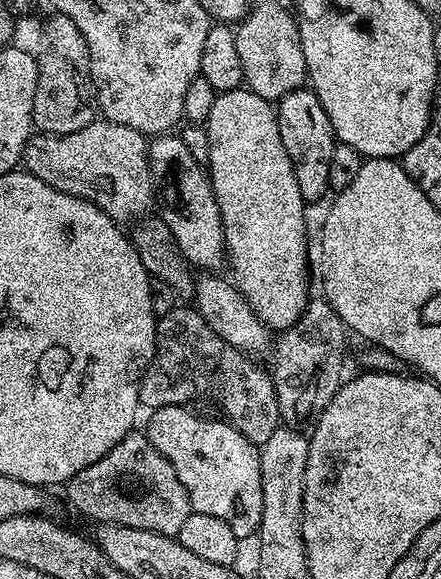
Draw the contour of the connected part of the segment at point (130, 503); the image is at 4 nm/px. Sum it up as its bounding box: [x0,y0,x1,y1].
[65,432,192,536]

